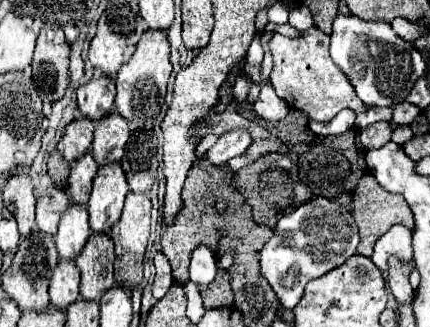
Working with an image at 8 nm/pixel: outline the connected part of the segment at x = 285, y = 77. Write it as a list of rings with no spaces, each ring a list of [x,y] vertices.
[[[312,27],[302,31],[296,37],[284,37],[284,35],[274,35],[270,49],[274,55],[274,67],[272,67],[272,85],[276,89],[276,95],[284,99],[290,107],[308,113],[312,119],[320,123],[328,123],[332,117],[336,117],[342,109],[352,109],[356,113],[362,113],[370,109],[364,105],[348,81],[344,73],[336,67],[328,53],[328,41],[330,37],[322,33],[320,29]]]

